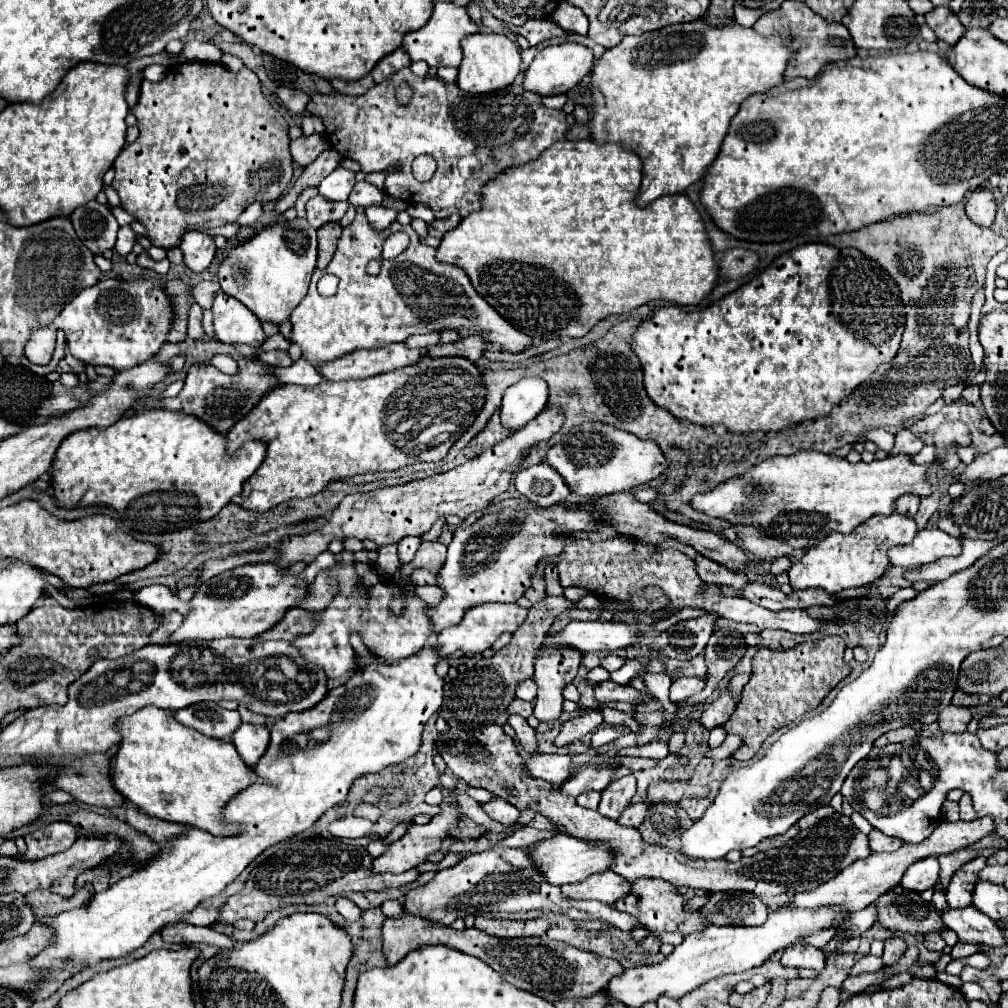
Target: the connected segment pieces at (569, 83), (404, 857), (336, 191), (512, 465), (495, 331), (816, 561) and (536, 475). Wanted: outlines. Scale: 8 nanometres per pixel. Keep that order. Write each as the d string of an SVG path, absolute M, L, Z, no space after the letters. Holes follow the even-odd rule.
M562 43L562 45L550 45L544 47L532 61L532 65L528 67L528 71L524 71L524 79L522 79L522 87L526 91L532 91L540 97L548 97L548 95L558 95L558 93L568 93L572 87L576 87L582 77L592 69L594 57L592 51L586 49L580 43Z
M448 789L448 793L444 795L444 799L440 803L440 813L434 815L428 825L412 825L402 839L394 841L392 847L376 859L376 865L372 865L372 869L380 871L380 873L386 873L386 871L400 873L400 871L418 867L420 863L426 863L428 855L436 853L440 849L442 841L450 835L450 829L454 829L458 825L458 821L460 821L460 807L458 807L458 799L456 799L456 789Z
M336 167L328 177L322 179L322 183L318 185L318 191L322 197L330 199L330 201L344 201L348 199L348 193L352 191L354 185L354 173L344 169L344 167Z
M546 409L536 417L536 421L530 421L520 431L514 431L504 441L496 443L492 449L486 449L478 457L466 461L464 465L458 465L446 473L424 477L418 481L410 481L404 485L384 487L370 493L354 493L346 495L344 501L334 509L332 519L326 521L322 527L306 533L306 535L294 535L290 539L284 539L278 543L276 559L270 561L280 567L288 567L298 561L312 563L322 551L326 551L328 543L332 539L344 539L344 537L356 537L356 539L372 539L378 547L398 543L402 537L408 535L422 535L430 531L430 527L448 515L456 515L460 519L466 519L468 515L482 511L490 505L490 501L504 493L510 487L510 475L518 469L520 461L524 459L524 453L536 443L550 439L562 425L564 417L562 413L556 413L556 409Z
M358 213L356 219L348 227L344 227L330 265L326 269L314 271L310 289L308 289L306 297L300 301L300 305L292 311L290 321L294 327L292 337L288 339L290 345L296 343L302 349L302 357L314 367L320 367L322 363L328 363L328 361L336 361L356 349L376 349L376 347L384 347L388 343L406 341L410 335L416 335L416 333L430 333L430 331L442 331L442 329L456 329L462 337L480 333L480 335L484 335L486 341L498 343L502 349L512 351L512 353L518 353L530 345L528 335L516 331L504 317L498 315L498 311L492 305L488 305L476 293L476 289L472 287L464 269L460 269L452 263L436 261L436 249L424 245L416 237L416 231L410 225L402 225L402 223L394 221L388 229L384 229L384 233L372 233L364 213ZM396 231L406 231L410 235L410 245L396 259L382 259L382 245L386 241L386 237ZM370 261L382 261L380 275L372 277L366 273L366 265ZM326 273L334 273L340 279L338 293L334 297L320 297L316 291L318 279Z
M876 515L860 523L852 533L828 533L816 547L808 549L800 561L796 561L788 575L792 589L822 589L826 593L838 593L848 587L862 587L878 581L890 567L886 551L892 545L908 543L916 537L916 517L910 515Z
M546 463L522 469L514 479L514 487L538 507L552 507L570 495L570 489L560 481L560 475Z

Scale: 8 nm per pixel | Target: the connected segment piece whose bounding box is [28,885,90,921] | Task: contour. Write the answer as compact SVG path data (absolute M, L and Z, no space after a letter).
M82 885L72 897L62 897L58 893L50 891L32 891L28 893L28 903L36 907L36 919L40 921L48 913L60 913L60 911L70 911L74 907L80 907L82 901L86 901L90 895L90 889Z

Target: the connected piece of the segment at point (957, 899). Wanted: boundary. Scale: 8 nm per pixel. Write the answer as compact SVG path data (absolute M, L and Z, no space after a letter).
M974 857L972 861L964 863L950 879L950 885L946 889L946 901L952 909L962 909L972 903L972 889L976 873L986 865L986 857Z

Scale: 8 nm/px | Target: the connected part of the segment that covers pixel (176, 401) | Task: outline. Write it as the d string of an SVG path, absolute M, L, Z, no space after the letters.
M240 359L238 367L240 371L236 375L224 375L210 363L194 363L188 369L184 389L172 399L162 399L162 407L200 415L200 419L206 419L218 431L228 433L230 427L240 421L252 409L252 405L256 405L256 401L260 401L264 391L278 385L278 381L270 375L270 367L258 359Z

